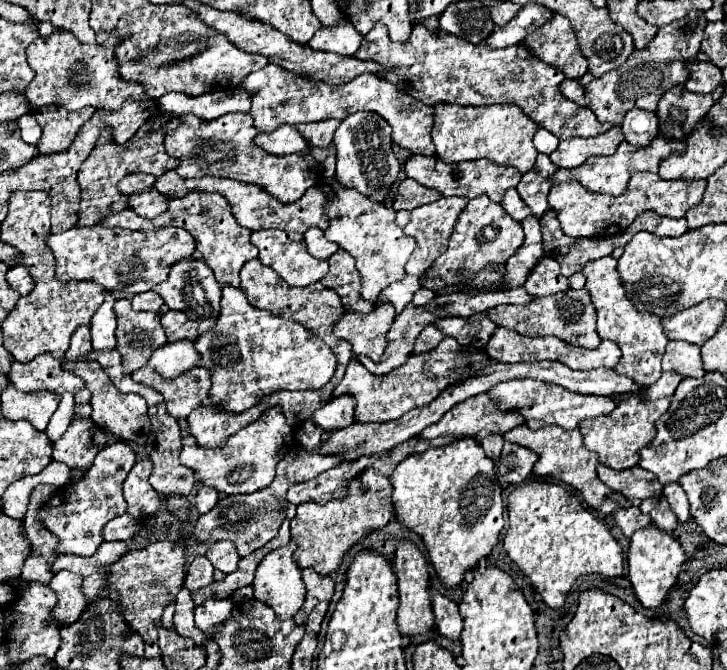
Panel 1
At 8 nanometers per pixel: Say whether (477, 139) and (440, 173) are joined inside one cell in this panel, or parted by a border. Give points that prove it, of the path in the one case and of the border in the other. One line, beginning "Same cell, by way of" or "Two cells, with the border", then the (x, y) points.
Two cells, with the border (436, 155), (442, 162), (449, 165), (456, 165), (458, 162), (465, 161), (487, 160), (493, 162), (493, 165), (512, 167), (519, 170), (523, 175)

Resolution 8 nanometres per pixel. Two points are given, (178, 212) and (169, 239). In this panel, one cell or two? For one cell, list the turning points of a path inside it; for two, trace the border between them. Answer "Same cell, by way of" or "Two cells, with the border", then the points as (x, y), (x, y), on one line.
Two cells, with the border (101, 225), (105, 227), (120, 227), (141, 233), (167, 229), (167, 227), (184, 229), (193, 236), (196, 256)

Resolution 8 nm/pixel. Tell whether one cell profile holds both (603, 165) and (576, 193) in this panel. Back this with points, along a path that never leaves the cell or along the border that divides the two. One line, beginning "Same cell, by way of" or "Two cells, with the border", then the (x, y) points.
Two cells, with the border (553, 185), (575, 180), (592, 192), (620, 196), (620, 194), (627, 190), (628, 182), (634, 174), (641, 171), (657, 172)

